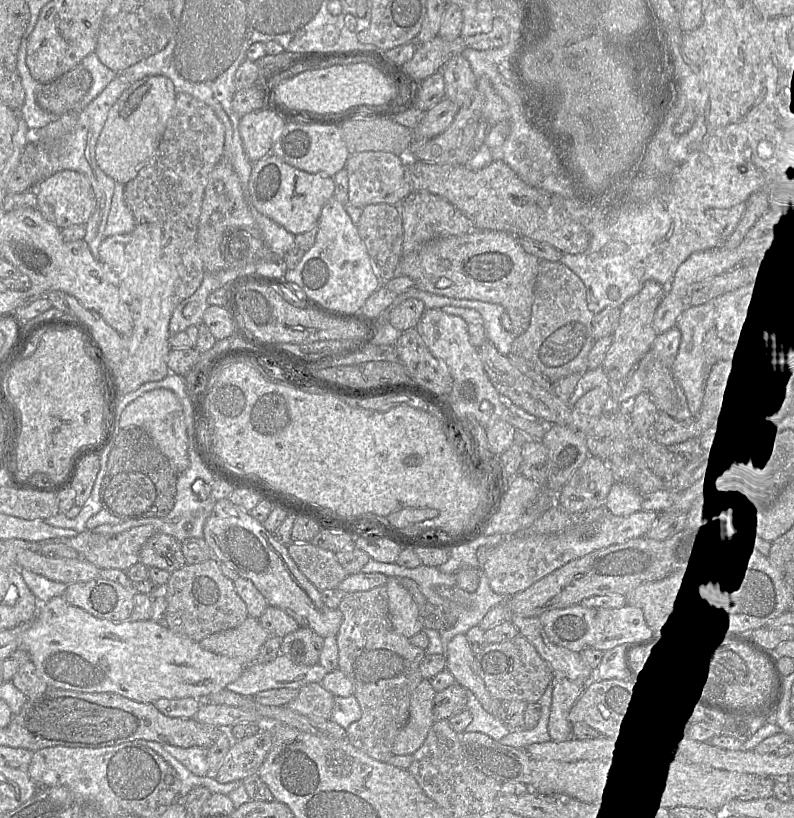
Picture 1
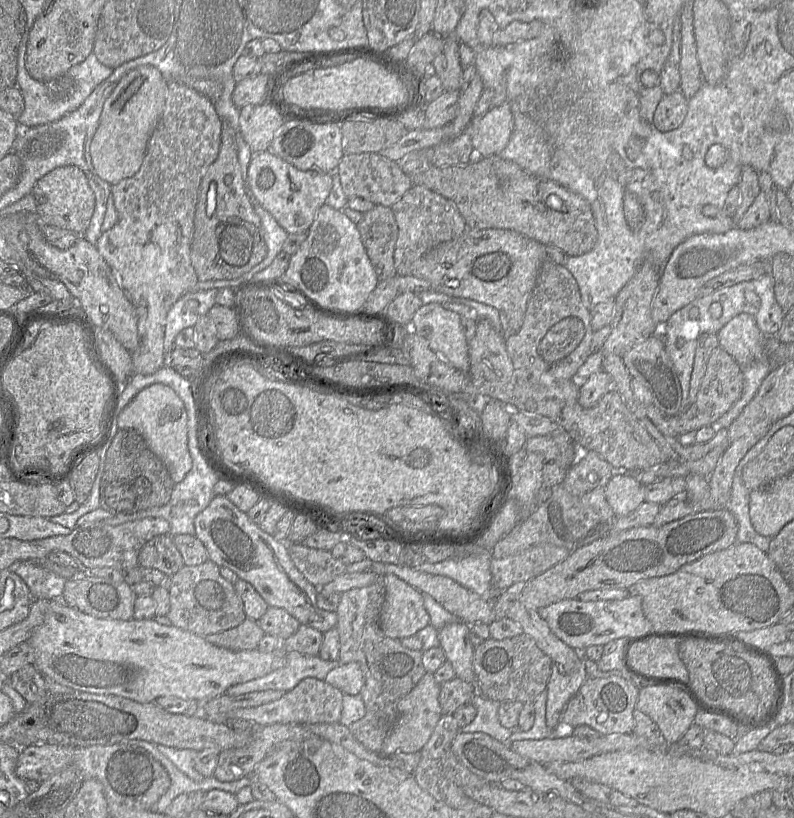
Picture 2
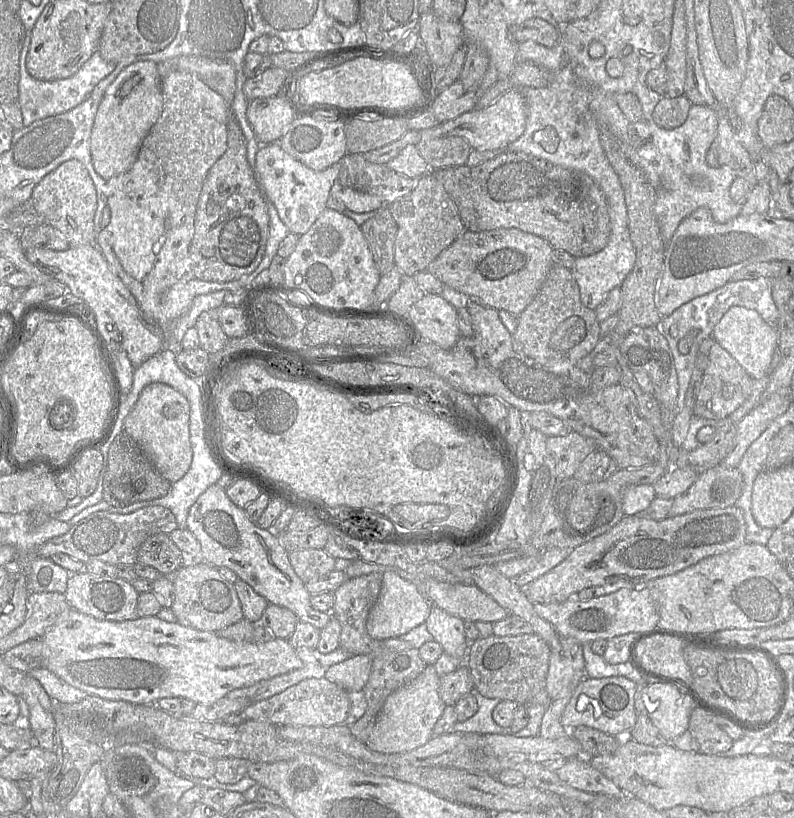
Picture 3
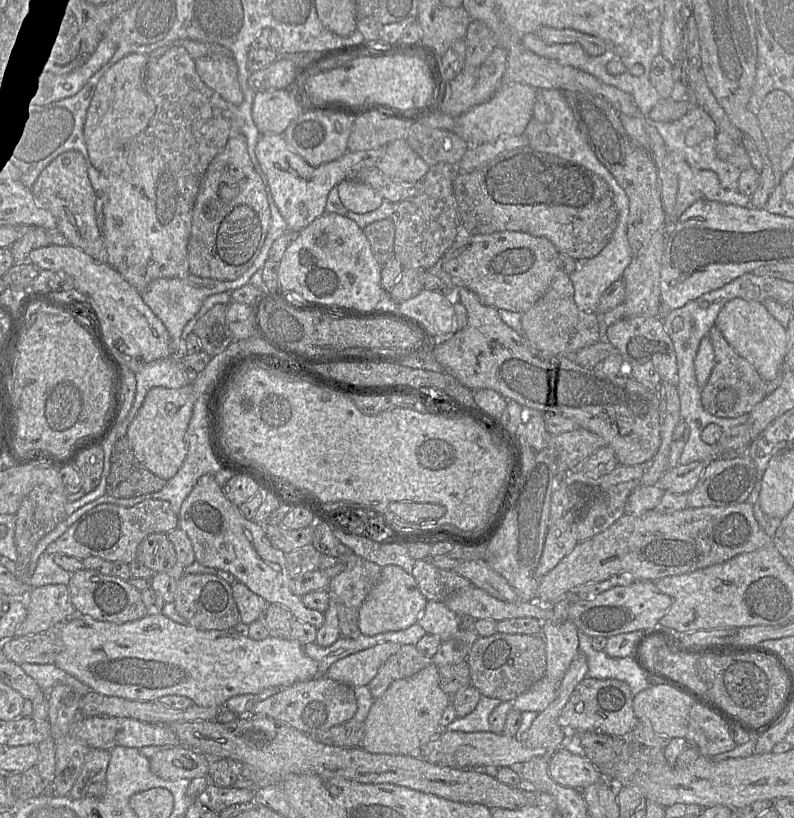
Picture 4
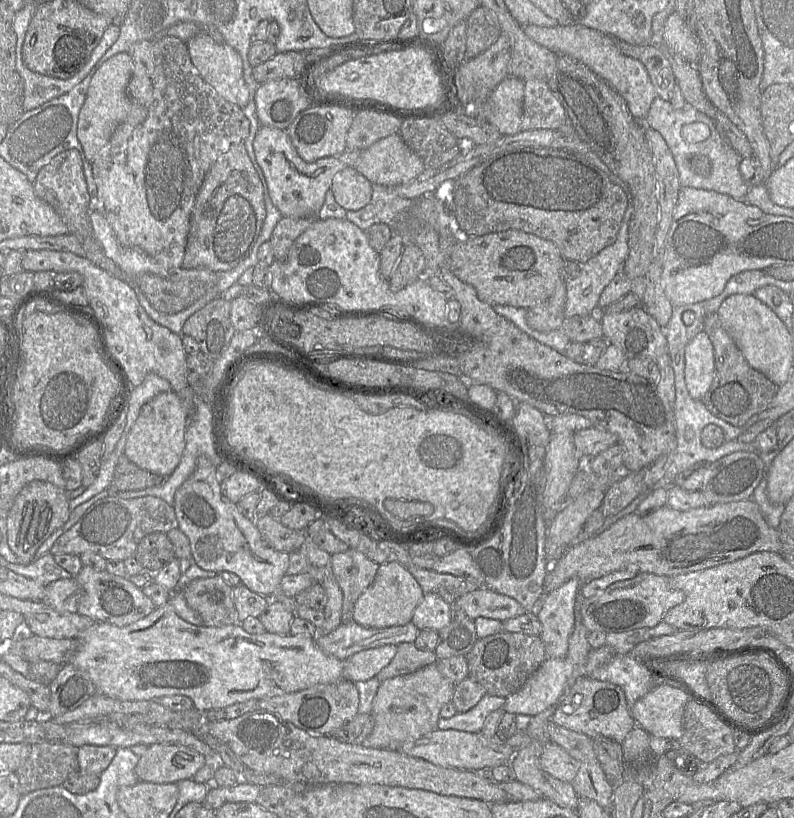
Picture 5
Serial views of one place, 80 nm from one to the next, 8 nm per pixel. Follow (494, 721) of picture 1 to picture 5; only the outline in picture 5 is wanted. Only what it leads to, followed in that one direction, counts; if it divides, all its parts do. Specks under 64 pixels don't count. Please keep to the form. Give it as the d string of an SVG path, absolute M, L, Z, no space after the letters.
M485 694L470 710L456 713L450 718L438 720L437 727L441 730L454 729L465 732L480 732L486 717L493 711L503 708L505 698Z

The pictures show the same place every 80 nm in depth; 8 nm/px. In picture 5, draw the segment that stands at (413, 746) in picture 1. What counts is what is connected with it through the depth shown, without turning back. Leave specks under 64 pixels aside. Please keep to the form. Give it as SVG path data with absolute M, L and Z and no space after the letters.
M436 663L429 664L410 674L397 676L381 682L374 697L372 710L370 712L374 719L374 728L363 744L378 749L399 749L401 745L415 741L439 729L437 724L440 719L440 710L444 704L452 701L454 689L455 684L440 673Z

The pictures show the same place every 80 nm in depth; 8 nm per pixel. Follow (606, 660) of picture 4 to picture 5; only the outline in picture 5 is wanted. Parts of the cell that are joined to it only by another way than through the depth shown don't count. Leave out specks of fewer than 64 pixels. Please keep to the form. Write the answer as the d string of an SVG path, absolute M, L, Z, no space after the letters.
M615 655L590 677L622 688L630 711L638 699L654 688L656 681L661 681L650 674L643 661L625 655Z

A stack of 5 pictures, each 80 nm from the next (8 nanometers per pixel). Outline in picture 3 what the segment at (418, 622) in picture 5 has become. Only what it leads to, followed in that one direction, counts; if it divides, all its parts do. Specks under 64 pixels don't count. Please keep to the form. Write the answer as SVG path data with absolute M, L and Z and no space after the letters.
M432 605L424 624L433 639L442 646L445 653L463 660L466 665L470 642L466 638L464 621L461 618Z

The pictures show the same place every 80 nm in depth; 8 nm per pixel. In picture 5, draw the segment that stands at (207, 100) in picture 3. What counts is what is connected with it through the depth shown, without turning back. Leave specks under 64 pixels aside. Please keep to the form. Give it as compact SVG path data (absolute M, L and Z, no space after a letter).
M161 35L152 40L140 41L133 45L129 50L129 54L133 60L133 72L127 86L127 93L133 102L146 109L147 117L137 126L131 126L127 123L118 125L108 144L104 146L96 154L93 161L90 162L93 178L97 186L97 209L107 219L116 238L122 245L143 250L165 268L179 268L182 266L190 229L191 215L200 186L218 156L226 152L232 144L237 144L246 140L249 134L250 123L242 108L224 100L201 78L197 69L191 62L186 42L173 36Z

